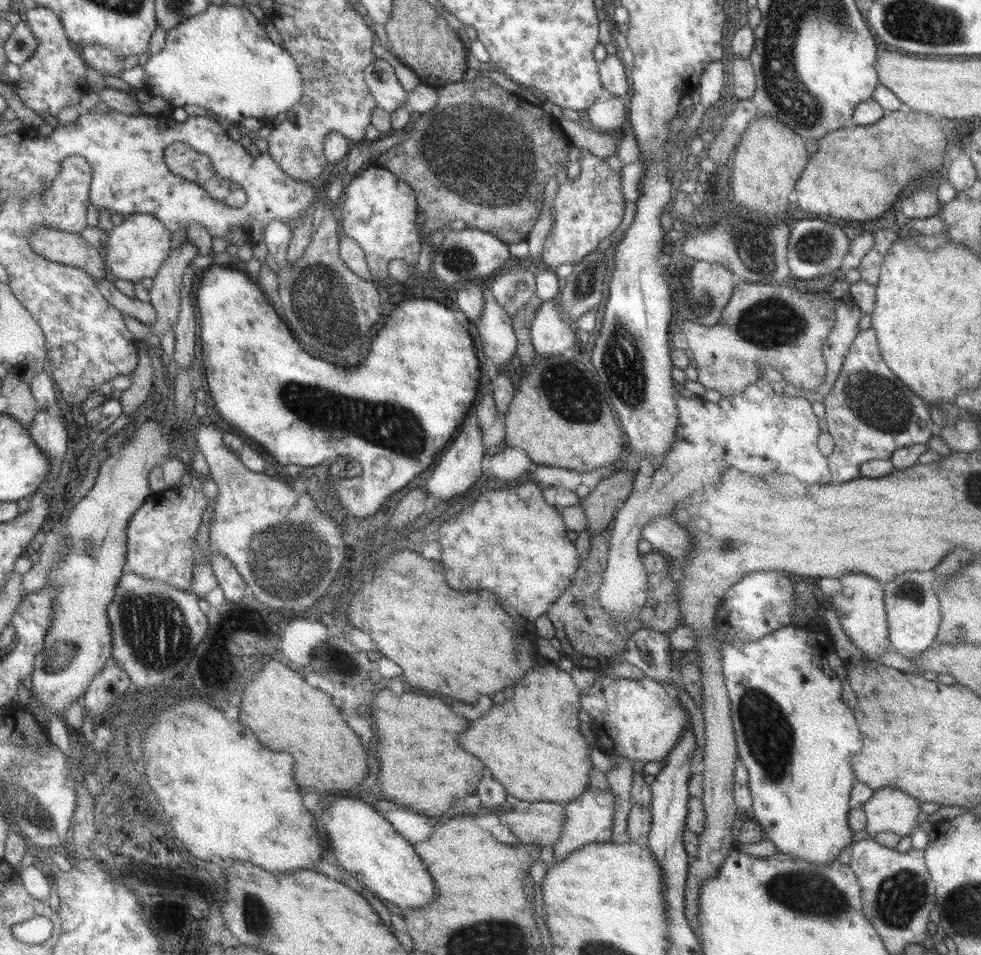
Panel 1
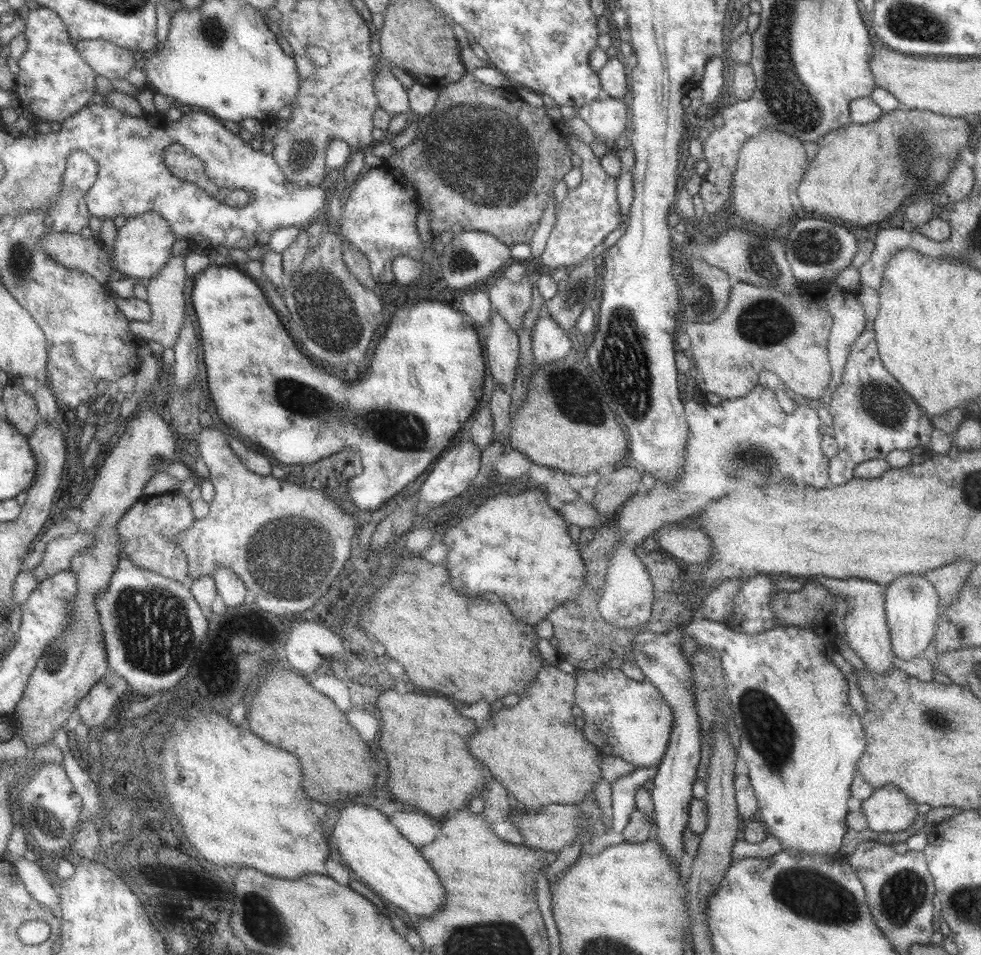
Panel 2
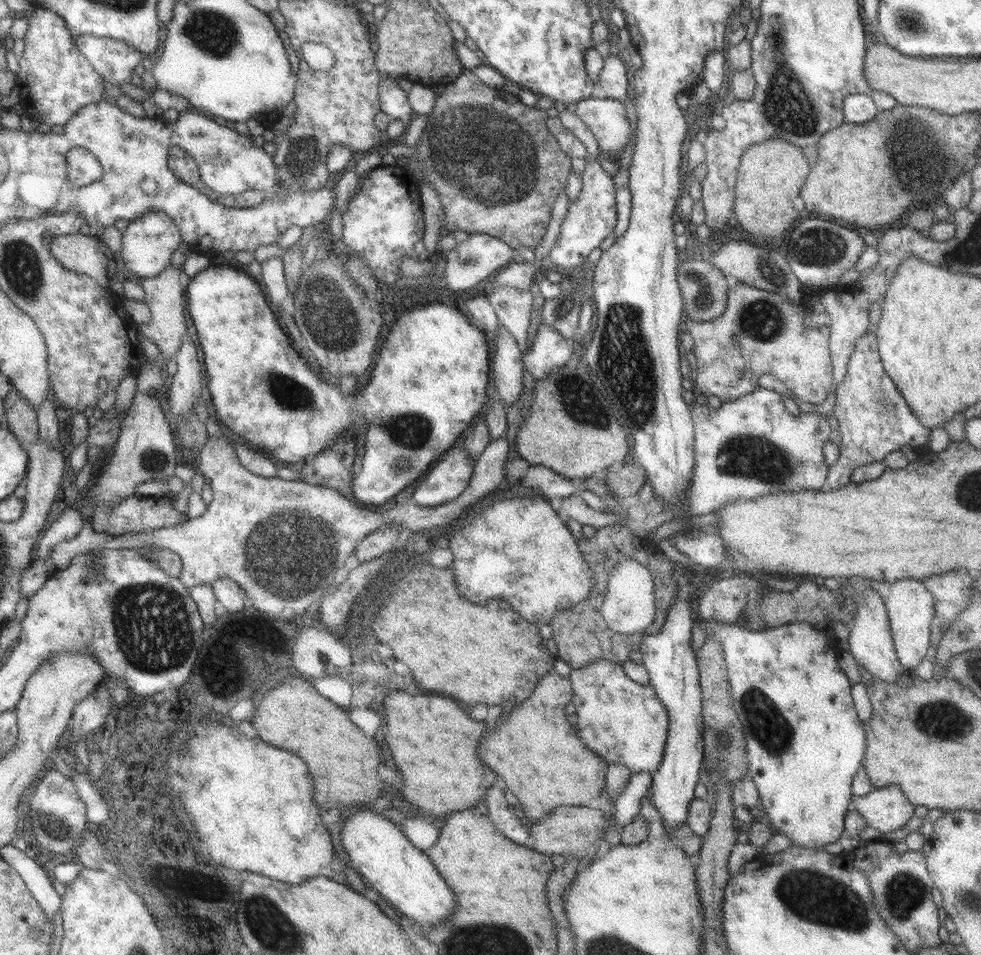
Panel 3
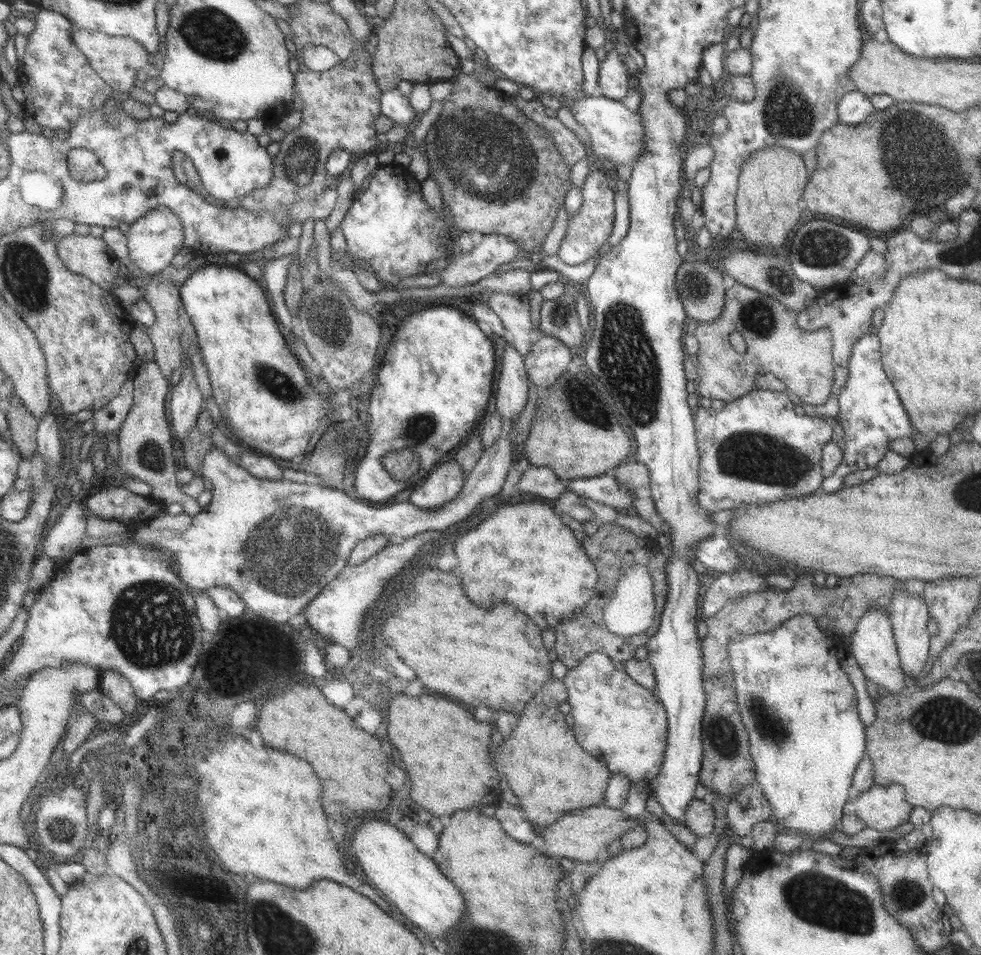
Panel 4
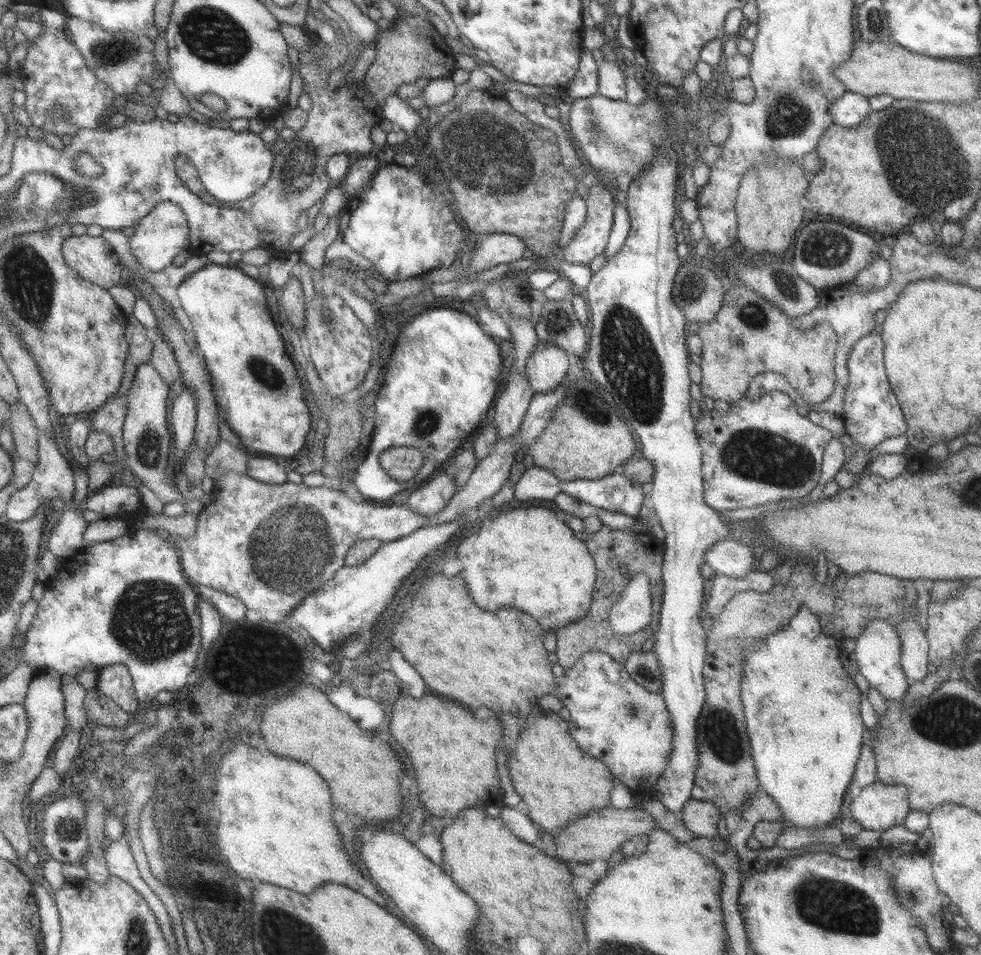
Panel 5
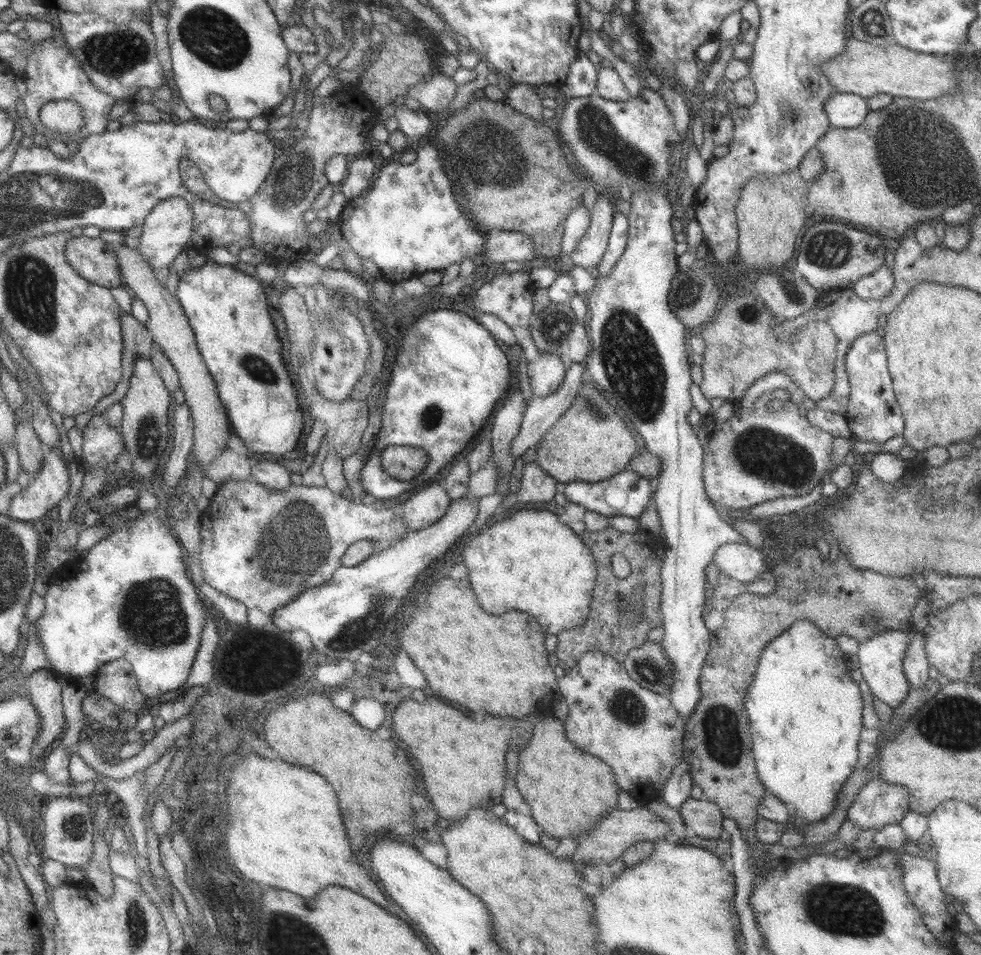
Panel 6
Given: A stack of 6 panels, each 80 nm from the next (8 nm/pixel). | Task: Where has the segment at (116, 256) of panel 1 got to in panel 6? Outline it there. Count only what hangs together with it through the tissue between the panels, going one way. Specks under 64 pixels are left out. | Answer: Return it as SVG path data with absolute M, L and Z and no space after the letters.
M171 197L160 203L148 214L141 237L136 241L143 256L159 272L166 271L191 242L195 233L195 211L192 204L181 197Z

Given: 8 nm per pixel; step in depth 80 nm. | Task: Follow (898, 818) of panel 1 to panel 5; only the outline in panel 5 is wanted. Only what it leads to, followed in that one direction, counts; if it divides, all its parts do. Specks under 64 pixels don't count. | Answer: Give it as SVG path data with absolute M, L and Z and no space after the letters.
M875 780L871 784L864 786L858 796L852 797L847 815L864 829L880 832L890 826L901 825L909 811L907 787L883 784L881 781Z

